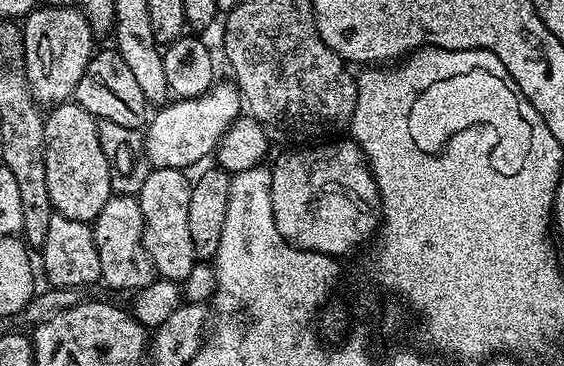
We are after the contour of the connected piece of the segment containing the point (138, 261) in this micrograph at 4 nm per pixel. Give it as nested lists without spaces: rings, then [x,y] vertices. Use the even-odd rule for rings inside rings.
[[[112,195],[109,203],[101,207],[101,215],[93,222],[99,281],[111,289],[131,289],[138,291],[149,287],[157,279],[155,266],[143,246],[143,216],[138,196],[121,197]]]

